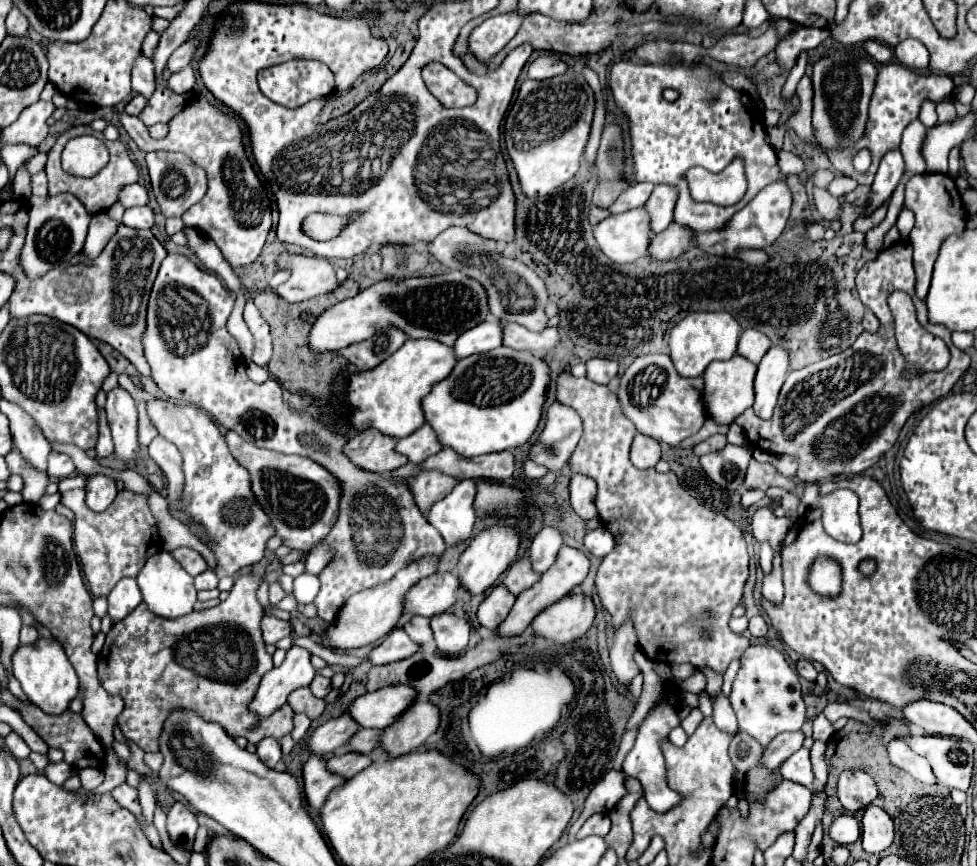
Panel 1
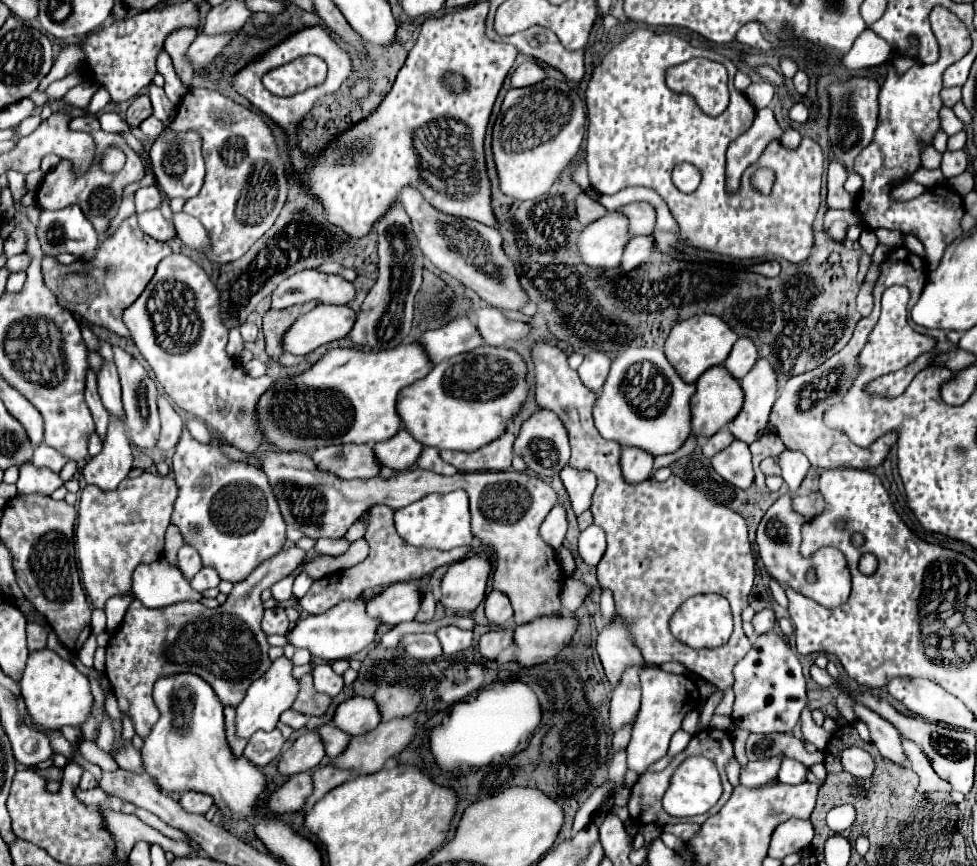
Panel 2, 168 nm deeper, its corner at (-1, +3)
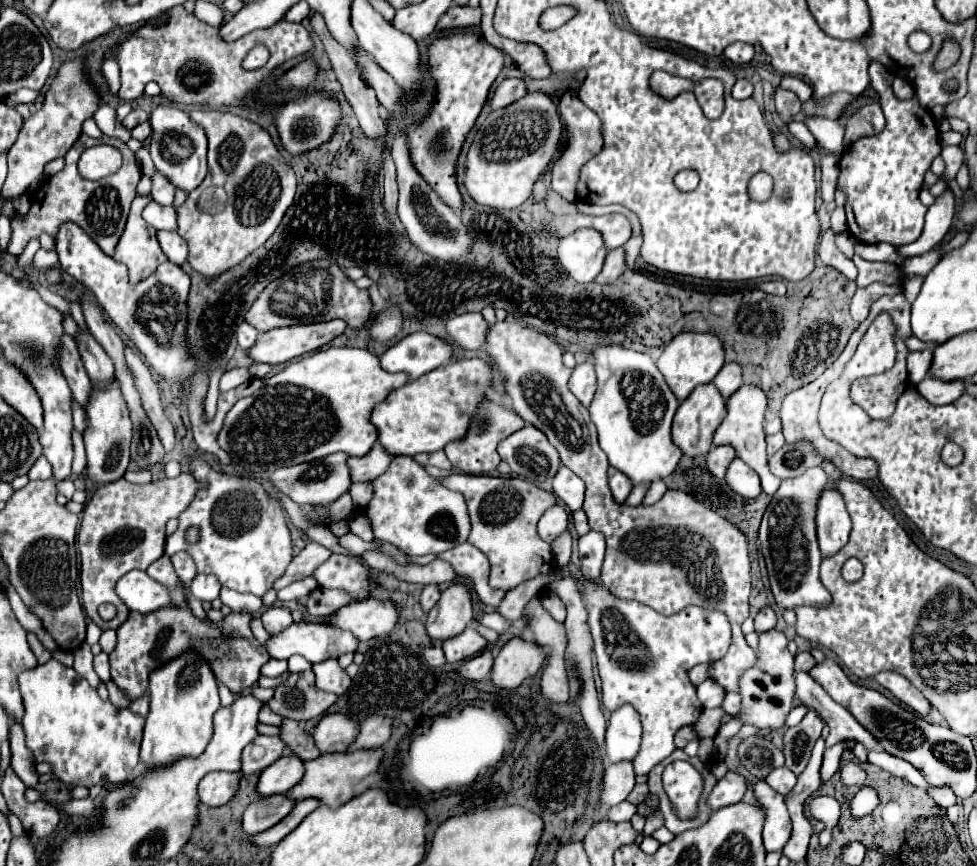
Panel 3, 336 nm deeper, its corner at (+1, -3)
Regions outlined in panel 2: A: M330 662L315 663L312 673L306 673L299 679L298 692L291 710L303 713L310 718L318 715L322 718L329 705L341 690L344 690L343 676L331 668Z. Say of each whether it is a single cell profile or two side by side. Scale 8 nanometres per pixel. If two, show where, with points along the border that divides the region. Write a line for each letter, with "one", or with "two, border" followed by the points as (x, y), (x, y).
A: two, border (312, 673), (313, 686), (332, 697)

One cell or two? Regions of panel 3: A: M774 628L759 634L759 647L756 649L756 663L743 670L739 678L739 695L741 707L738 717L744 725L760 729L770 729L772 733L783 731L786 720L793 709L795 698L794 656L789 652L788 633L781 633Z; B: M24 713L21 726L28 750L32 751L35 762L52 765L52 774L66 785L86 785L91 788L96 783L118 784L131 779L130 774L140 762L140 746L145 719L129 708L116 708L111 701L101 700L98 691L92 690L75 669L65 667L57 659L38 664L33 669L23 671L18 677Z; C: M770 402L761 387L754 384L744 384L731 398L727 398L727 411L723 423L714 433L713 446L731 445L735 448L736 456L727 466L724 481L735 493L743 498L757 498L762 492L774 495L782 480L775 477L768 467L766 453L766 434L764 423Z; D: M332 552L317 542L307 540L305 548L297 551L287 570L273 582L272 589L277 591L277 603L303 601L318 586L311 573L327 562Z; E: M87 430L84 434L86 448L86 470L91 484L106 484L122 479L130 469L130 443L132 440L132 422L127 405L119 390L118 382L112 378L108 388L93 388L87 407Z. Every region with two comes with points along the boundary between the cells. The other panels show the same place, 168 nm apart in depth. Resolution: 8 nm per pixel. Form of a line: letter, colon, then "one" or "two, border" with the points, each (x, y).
A: one
B: one
C: two, border (736, 456), (739, 456), (756, 473), (762, 491)
D: two, border (310, 576), (293, 580), (287, 586), (283, 586), (277, 591)
E: one

